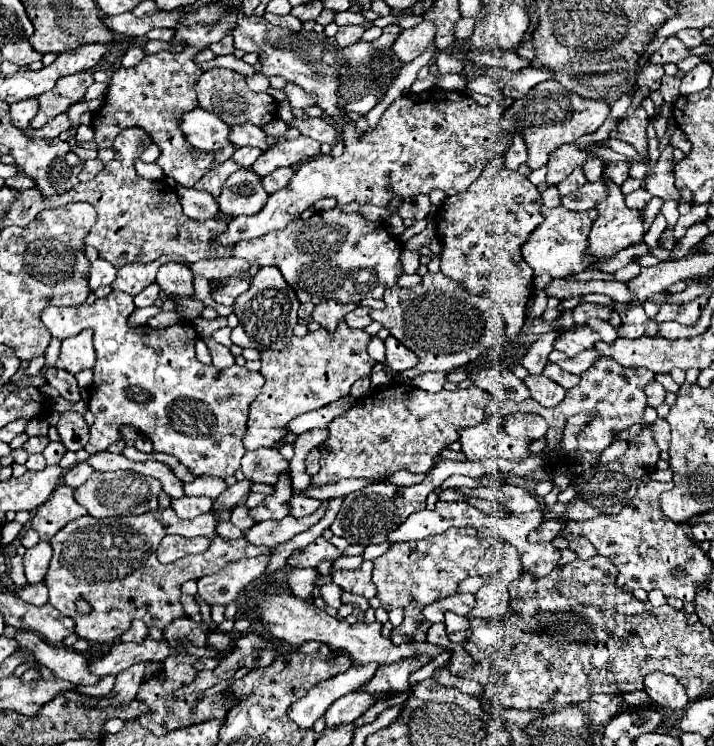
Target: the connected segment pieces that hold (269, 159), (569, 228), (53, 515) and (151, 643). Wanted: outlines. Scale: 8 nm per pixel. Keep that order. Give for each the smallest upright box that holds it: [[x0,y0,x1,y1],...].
[[252,136,320,178],[524,206,598,278],[30,486,86,540],[90,636,178,676]]

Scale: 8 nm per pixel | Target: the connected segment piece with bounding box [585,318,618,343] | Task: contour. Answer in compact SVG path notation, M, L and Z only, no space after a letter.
M589 318L585 325L592 328L600 335L600 339L606 343L612 343L617 337L617 329L614 328L608 321L594 320L599 318Z

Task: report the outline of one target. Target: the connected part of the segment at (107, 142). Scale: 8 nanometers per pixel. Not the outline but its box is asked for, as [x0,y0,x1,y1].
[92,12,236,188]

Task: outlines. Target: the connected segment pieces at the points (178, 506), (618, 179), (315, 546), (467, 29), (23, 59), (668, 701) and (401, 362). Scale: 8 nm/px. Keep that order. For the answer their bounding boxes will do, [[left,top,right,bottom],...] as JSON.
[[170,496,212,518],[604,162,630,184],[288,536,342,568],[454,17,476,40],[2,40,42,66],[644,672,688,710],[384,336,418,372]]

